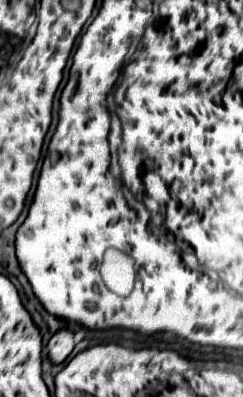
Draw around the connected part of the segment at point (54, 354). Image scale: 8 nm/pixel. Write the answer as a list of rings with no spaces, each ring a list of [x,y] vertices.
[[[63,329],[63,331],[57,331],[57,333],[51,337],[51,341],[47,343],[49,361],[51,361],[53,365],[59,365],[59,363],[63,363],[63,361],[65,361],[65,359],[71,355],[73,347],[75,347],[73,333],[71,333],[71,331],[67,331],[67,329]]]

